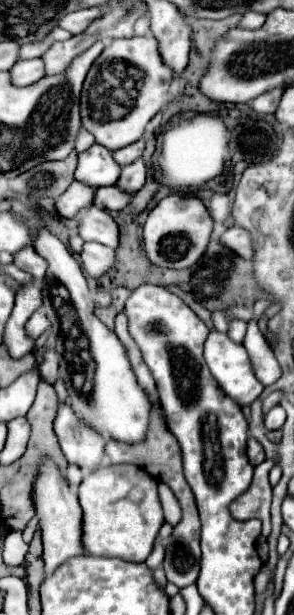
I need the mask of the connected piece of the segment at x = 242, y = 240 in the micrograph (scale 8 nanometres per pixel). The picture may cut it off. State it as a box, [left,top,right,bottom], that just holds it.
[220,226,252,260]

